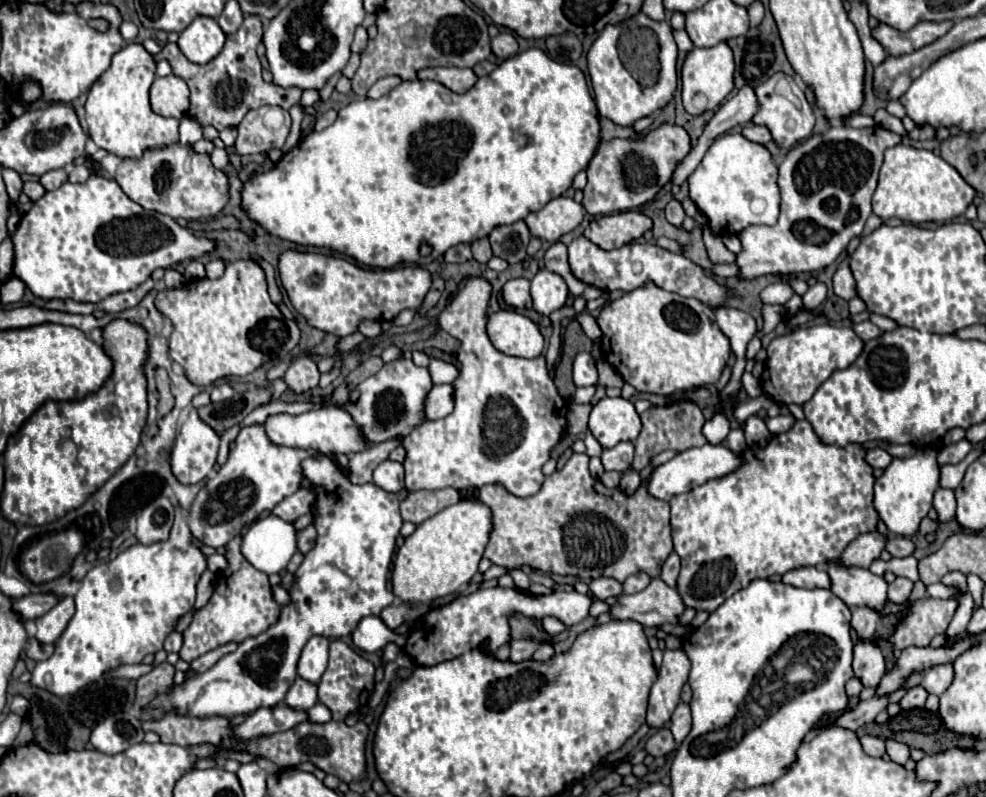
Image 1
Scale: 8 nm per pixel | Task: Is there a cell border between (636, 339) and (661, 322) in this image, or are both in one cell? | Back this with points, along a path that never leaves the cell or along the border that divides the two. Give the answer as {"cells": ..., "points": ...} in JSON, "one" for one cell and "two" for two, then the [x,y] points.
{"cells":"one","points":[[645,325]]}

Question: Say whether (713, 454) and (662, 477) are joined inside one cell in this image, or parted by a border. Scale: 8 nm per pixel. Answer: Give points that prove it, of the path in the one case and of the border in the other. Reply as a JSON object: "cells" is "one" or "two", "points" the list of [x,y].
{"cells":"one","points":[[663,473]]}

